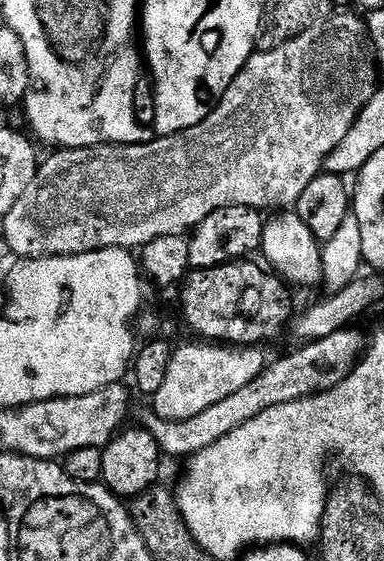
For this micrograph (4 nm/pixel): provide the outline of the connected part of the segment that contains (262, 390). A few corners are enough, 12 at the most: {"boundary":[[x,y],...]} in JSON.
{"boundary":[[353,330],[298,346],[187,421],[146,414],[162,456],[198,455],[239,425],[335,389],[357,368]]}

